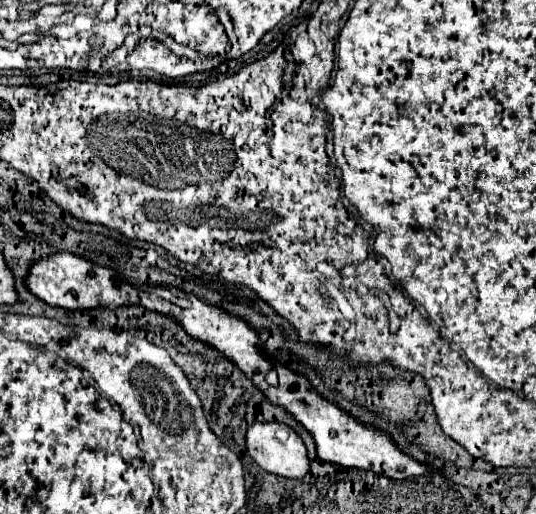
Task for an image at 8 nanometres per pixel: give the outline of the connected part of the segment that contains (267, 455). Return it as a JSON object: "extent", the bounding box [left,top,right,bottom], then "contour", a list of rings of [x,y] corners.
{"extent":[245,424,309,478],"contour":[[[253,424],[245,432],[247,454],[267,472],[283,478],[303,478],[309,472],[305,444],[291,430],[287,442],[279,442],[269,424]]]}

